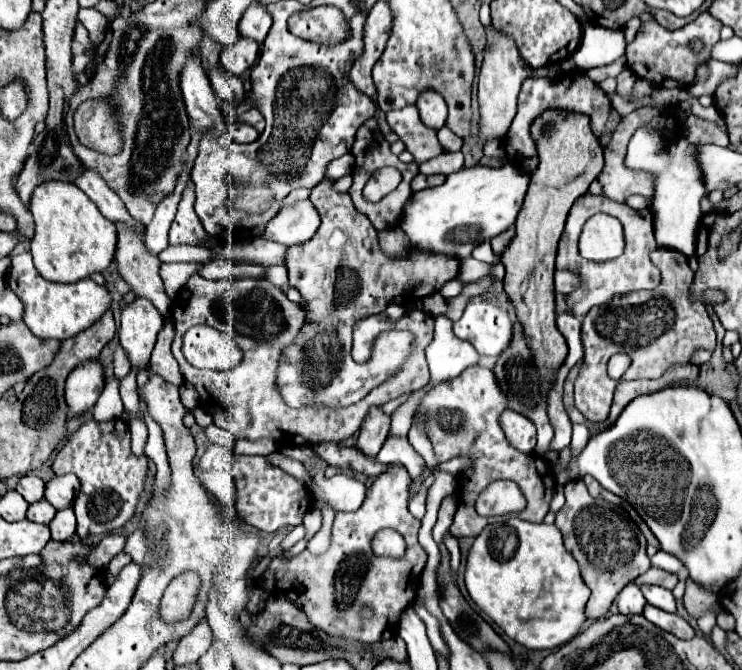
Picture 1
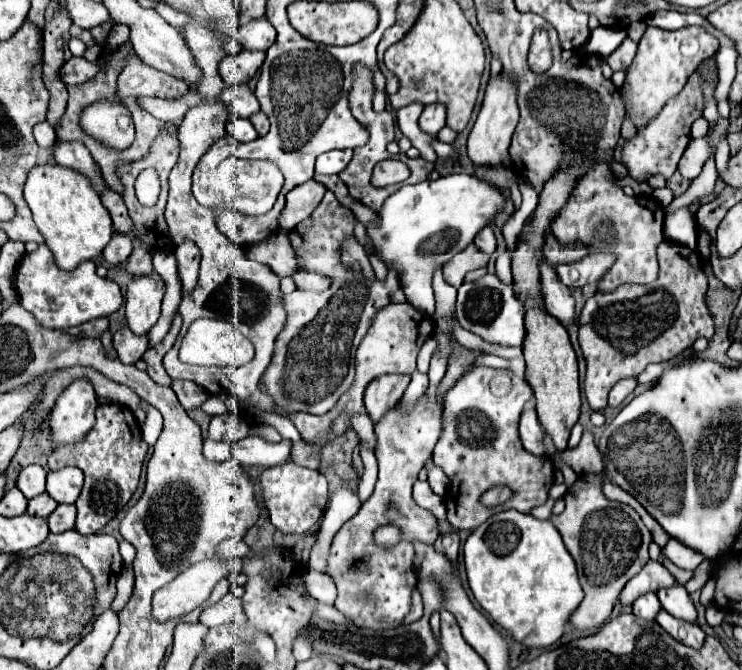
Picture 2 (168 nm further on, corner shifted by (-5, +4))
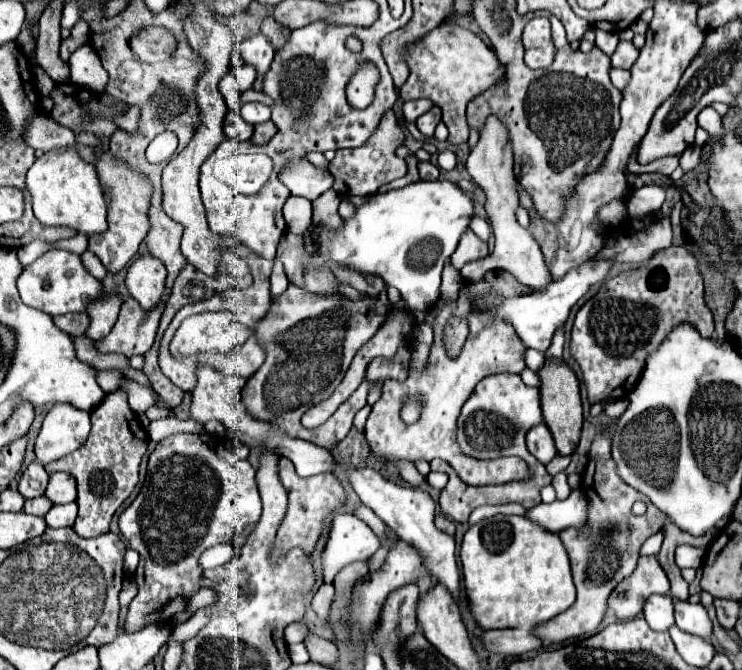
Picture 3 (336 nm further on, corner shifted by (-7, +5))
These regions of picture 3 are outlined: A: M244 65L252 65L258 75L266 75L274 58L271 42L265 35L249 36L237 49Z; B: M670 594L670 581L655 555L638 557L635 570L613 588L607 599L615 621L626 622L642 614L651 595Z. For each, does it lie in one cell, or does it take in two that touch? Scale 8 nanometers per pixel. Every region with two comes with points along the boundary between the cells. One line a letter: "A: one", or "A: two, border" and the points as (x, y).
A: one
B: one

